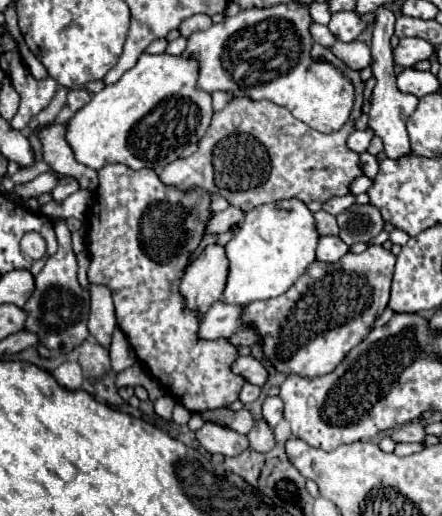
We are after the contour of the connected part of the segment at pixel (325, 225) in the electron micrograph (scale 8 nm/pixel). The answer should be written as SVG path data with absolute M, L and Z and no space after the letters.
M317 211L313 217L315 217L315 227L317 227L319 235L337 235L339 233L335 217L329 215L327 211Z

